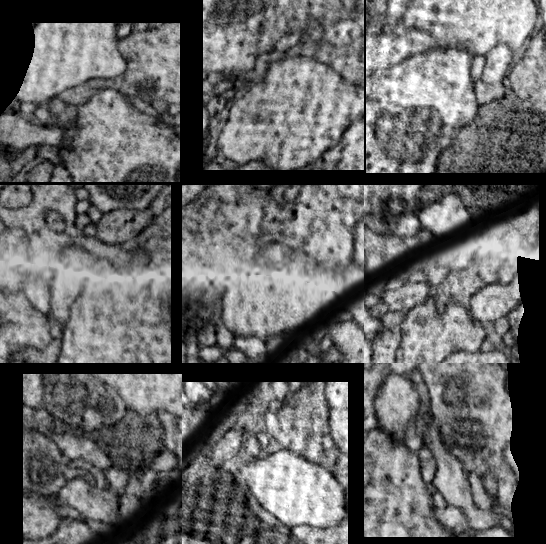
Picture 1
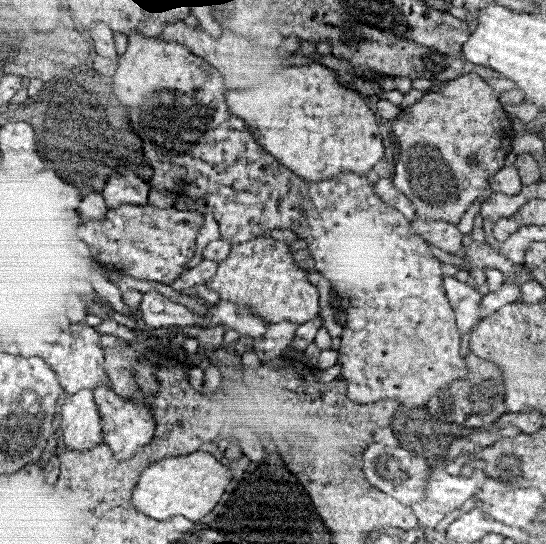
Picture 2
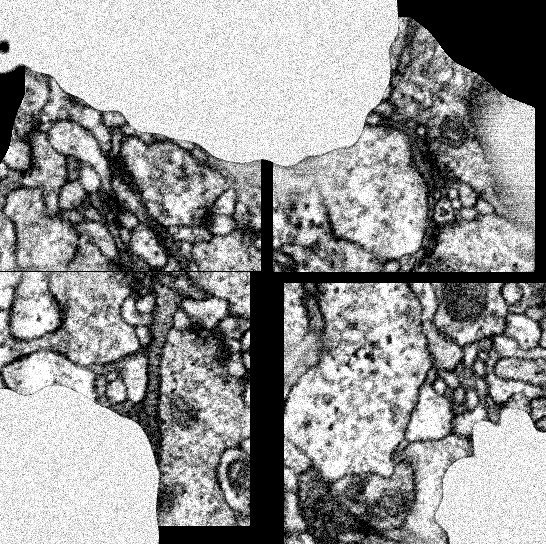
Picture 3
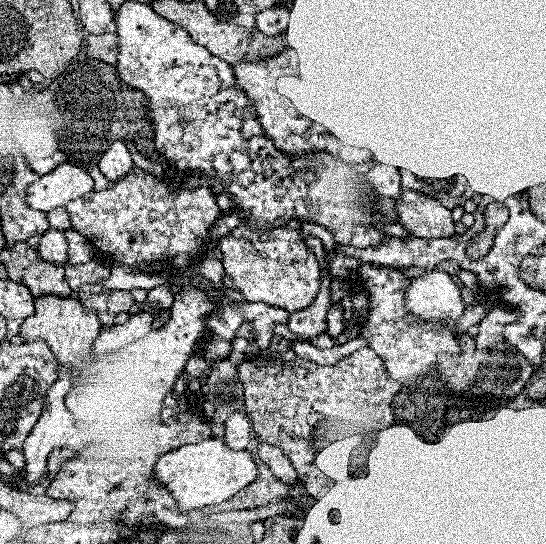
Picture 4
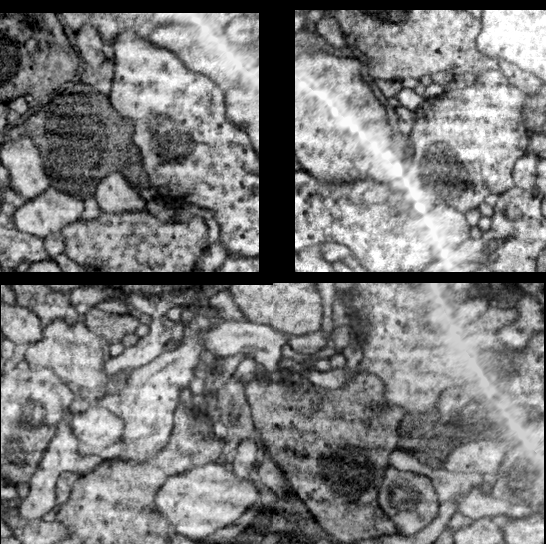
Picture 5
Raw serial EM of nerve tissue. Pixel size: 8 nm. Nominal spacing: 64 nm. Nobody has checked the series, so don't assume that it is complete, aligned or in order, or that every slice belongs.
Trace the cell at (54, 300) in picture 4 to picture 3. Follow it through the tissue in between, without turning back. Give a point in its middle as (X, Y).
(45, 244)

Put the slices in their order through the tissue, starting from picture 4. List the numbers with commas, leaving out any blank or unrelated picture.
4, 5, 1, 2, 3

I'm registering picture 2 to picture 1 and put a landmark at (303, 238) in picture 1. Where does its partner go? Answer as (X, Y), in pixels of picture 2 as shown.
(268, 220)

